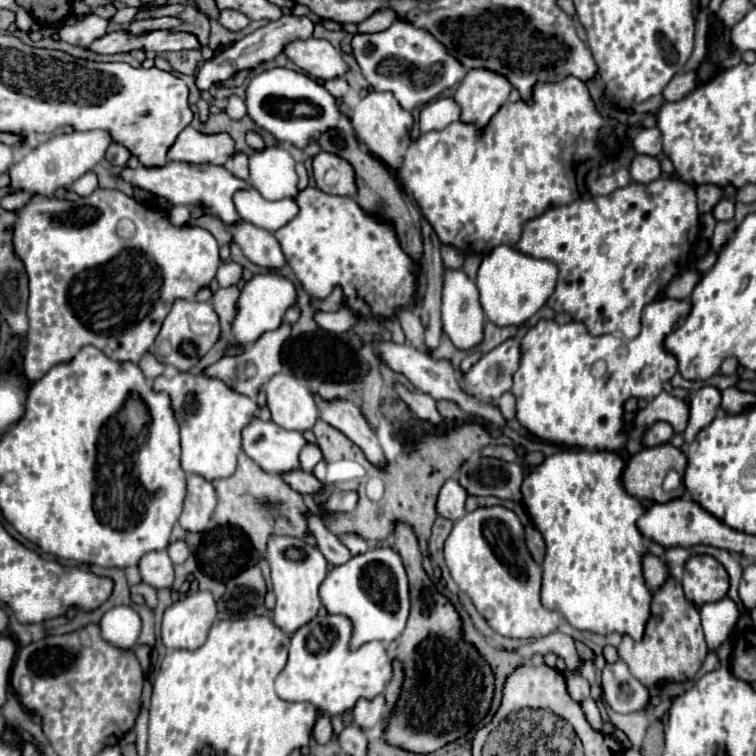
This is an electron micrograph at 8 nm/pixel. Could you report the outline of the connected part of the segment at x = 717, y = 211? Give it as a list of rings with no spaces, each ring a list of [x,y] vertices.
[[[722,198],[712,210],[716,220],[732,220],[734,218],[734,202],[730,198]]]

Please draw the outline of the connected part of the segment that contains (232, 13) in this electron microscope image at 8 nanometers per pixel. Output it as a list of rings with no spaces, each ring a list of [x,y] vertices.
[[[222,10],[218,22],[220,22],[224,28],[228,28],[228,30],[238,32],[238,30],[246,28],[250,20],[248,20],[248,16],[244,16],[242,12],[236,12],[236,10]]]

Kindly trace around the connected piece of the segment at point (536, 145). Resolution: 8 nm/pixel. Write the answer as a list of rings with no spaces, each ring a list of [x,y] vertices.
[[[566,76],[556,84],[534,84],[530,98],[532,104],[524,98],[502,104],[484,128],[458,120],[442,132],[422,134],[406,150],[404,164],[400,166],[400,178],[408,190],[412,180],[412,194],[442,244],[450,244],[464,254],[482,256],[500,244],[516,246],[528,220],[548,208],[570,204],[586,192],[588,172],[606,160],[606,152],[598,146],[598,130],[610,126],[612,136],[618,140],[634,140],[642,130],[638,126],[620,124],[614,118],[604,118],[586,84],[574,76]]]

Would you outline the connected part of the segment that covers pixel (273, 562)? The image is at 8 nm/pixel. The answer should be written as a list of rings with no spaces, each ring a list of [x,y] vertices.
[[[274,536],[268,544],[266,558],[270,560],[272,588],[276,594],[276,608],[272,620],[286,634],[294,634],[298,628],[308,624],[322,608],[318,590],[328,576],[328,560],[324,560],[324,554],[316,546],[310,546],[304,540],[290,536]]]

